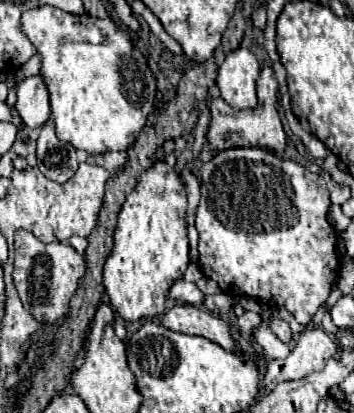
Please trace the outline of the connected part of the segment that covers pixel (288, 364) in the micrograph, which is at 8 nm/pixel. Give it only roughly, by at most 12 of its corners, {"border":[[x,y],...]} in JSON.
{"border":[[323,329],[301,333],[289,357],[267,363],[263,387],[321,371],[335,353]]}

